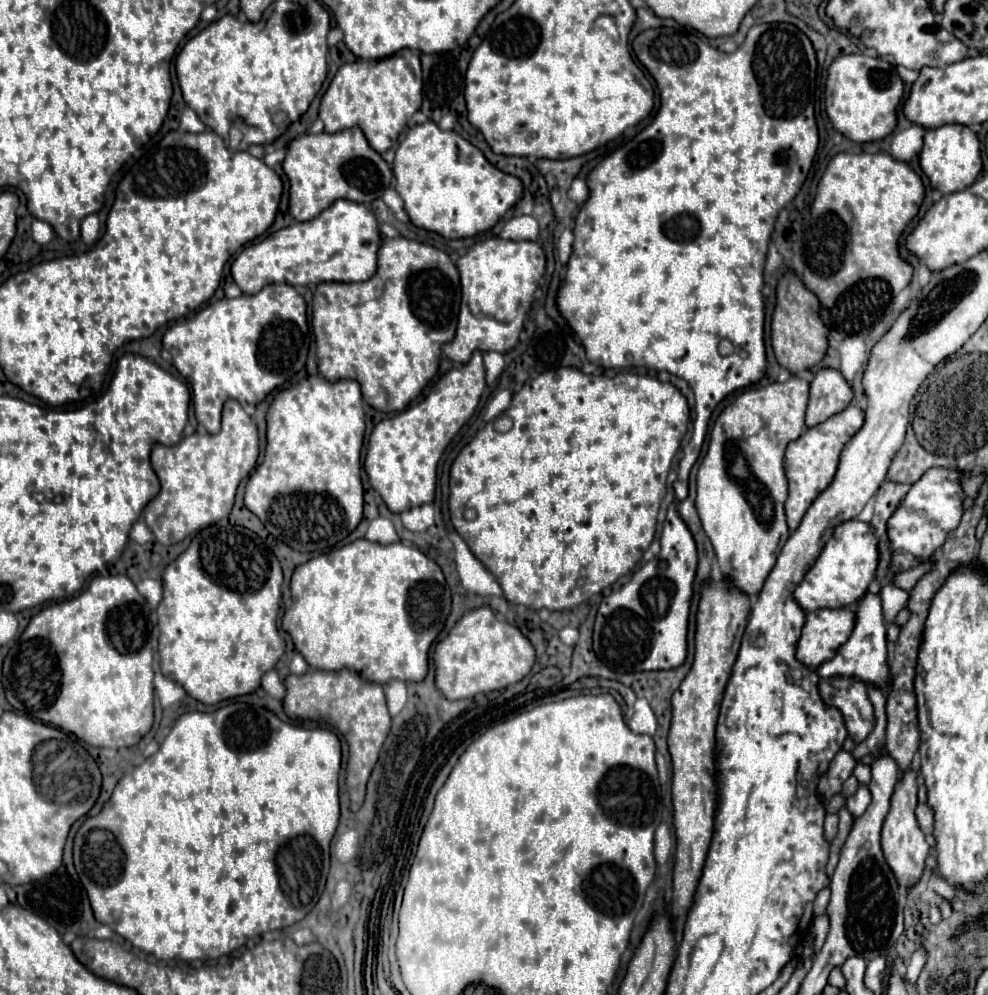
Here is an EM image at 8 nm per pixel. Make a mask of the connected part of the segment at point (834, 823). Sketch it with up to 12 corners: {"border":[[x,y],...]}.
{"border":[[826,815],[824,839],[832,843],[838,833],[838,815]]}

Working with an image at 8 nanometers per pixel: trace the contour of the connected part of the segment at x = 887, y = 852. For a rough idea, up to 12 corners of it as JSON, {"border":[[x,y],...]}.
{"border":[[916,773],[900,777],[882,825],[884,857],[912,889],[930,847],[916,821]]}

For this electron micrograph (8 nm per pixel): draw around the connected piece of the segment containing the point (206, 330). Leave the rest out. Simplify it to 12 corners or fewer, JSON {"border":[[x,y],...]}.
{"border":[[292,285],[224,297],[162,343],[196,419],[258,405],[306,367]]}

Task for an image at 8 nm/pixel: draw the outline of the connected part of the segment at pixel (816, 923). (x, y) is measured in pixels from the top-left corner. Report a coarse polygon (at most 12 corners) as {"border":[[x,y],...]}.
{"border":[[828,915],[814,917],[812,931],[816,941],[824,941],[828,933]]}

